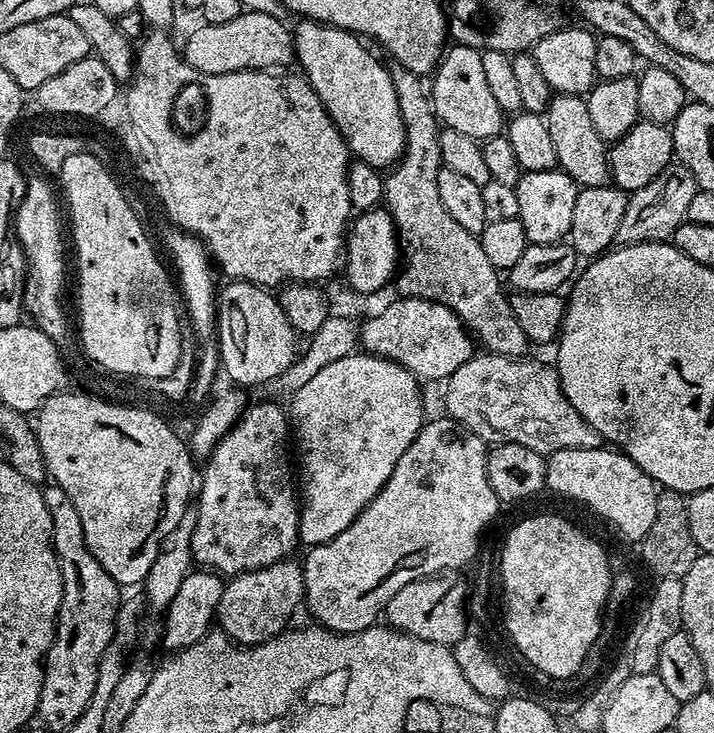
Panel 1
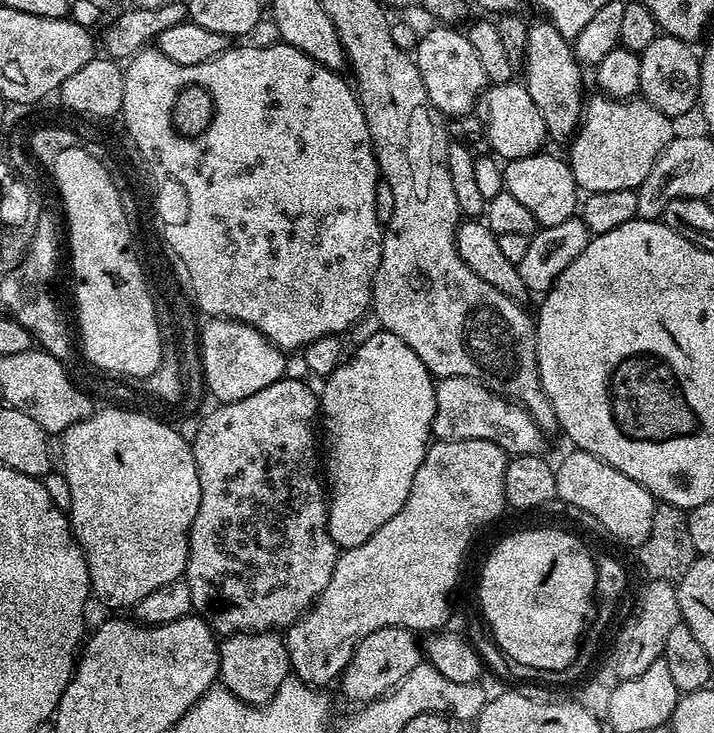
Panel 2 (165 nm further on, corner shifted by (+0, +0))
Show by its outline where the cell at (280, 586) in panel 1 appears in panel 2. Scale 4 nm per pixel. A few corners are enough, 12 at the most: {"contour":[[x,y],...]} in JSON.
{"contour":[[279,631],[235,632],[220,646],[219,683],[265,704],[289,679]]}

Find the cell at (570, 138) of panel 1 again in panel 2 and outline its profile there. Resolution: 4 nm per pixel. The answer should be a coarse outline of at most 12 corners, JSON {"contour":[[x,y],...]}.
{"contour":[[550,22],[529,23],[522,83],[548,140],[575,136],[582,65]]}

